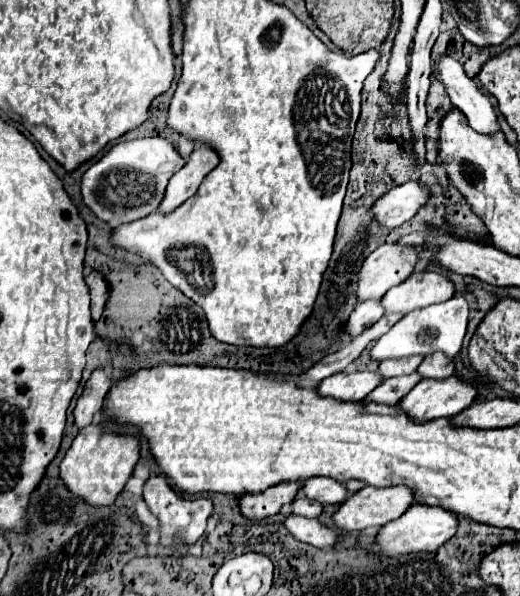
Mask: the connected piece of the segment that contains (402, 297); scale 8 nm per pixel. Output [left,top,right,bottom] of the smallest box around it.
[382,270,454,314]

